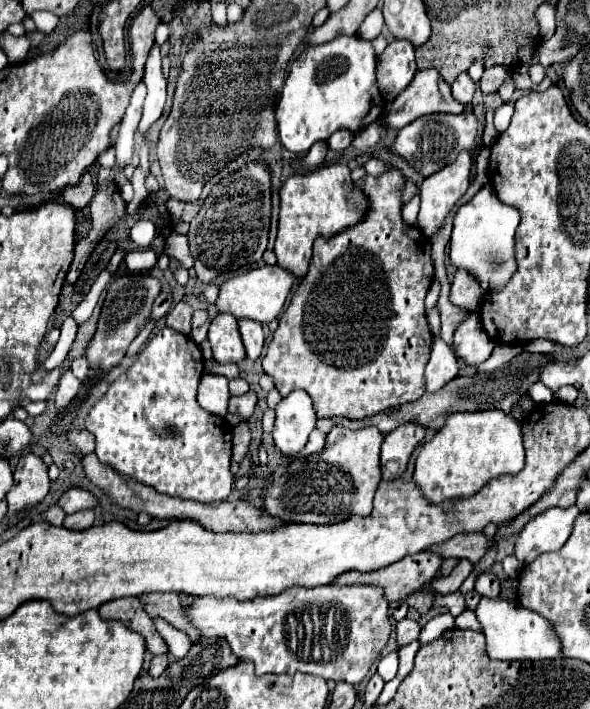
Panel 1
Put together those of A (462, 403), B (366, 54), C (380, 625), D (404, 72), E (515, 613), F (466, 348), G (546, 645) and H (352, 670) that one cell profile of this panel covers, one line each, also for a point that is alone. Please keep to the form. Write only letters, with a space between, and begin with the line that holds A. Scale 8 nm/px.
A
B
C H
D
E G
F

